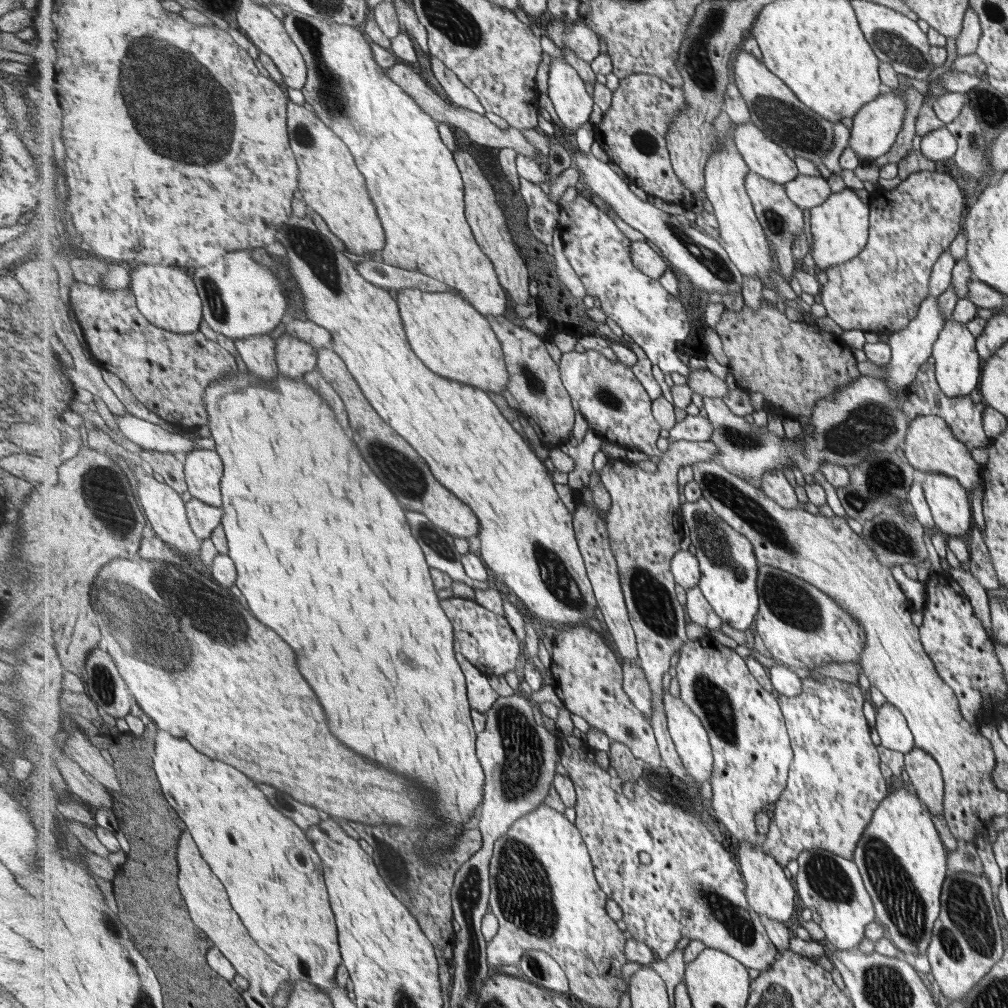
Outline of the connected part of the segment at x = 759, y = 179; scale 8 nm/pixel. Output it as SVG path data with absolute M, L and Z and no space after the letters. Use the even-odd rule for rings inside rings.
M750 171L746 178L746 189L752 198L757 216L772 242L776 256L778 273L790 284L798 261L794 258L793 245L798 234L805 234L805 212L792 198L789 198L785 185L763 178L760 174Z

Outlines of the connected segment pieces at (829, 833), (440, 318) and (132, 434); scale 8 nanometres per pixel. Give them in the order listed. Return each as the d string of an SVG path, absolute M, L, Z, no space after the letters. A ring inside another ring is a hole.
M825 677L822 682L803 679L802 683L803 692L800 694L778 697L792 738L794 759L787 788L774 804L771 829L761 844L765 854L772 855L786 870L791 860L799 859L803 851L812 849L829 850L842 858L855 859L857 843L871 825L881 801L888 796L886 778L881 772L880 749L871 740L871 726L863 714L865 695L860 685L830 677Z
M418 288L397 290L397 300L409 344L429 369L484 392L501 395L507 390L510 375L500 339L489 319L472 303L460 294L425 292Z
M115 414L114 417L124 436L142 449L175 453L180 456L195 450L194 434L186 438L131 414Z

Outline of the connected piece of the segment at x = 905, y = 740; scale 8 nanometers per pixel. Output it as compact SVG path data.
M884 703L876 709L876 729L881 744L889 750L905 754L914 747L912 734L905 717L892 704Z

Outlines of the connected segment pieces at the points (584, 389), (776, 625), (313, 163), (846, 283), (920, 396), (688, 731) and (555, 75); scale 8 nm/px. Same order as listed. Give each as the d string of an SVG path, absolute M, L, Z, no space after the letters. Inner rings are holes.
M585 350L582 354L575 351L562 353L559 366L561 379L564 380L569 396L579 405L579 412L587 420L589 428L593 429L603 440L618 446L633 447L641 450L648 456L657 456L659 458L664 454L657 446L662 424L657 422L653 414L653 400L651 400L651 396L647 394L647 390L639 382L639 378L631 372L631 366L619 361L613 362L613 360L605 358L601 352L595 352L595 350Z
M760 565L758 586L760 613L756 632L774 658L802 669L829 662L860 662L867 646L866 630L832 596L804 578L767 565Z
M289 101L288 104L289 138L291 139L298 165L300 166L299 196L306 202L309 210L317 211L330 226L330 229L345 242L348 251L359 256L383 250L388 243L386 232L381 222L376 204L371 200L365 176L359 172L347 144L329 128L325 126L311 110L303 105Z
M920 170L911 173L897 186L890 190L876 187L869 196L872 207L871 226L868 245L863 252L840 265L833 265L826 271L828 281L822 289L821 303L827 315L843 331L863 330L876 335L891 334L904 330L908 322L916 317L920 302L929 294L929 277L937 257L947 250L949 243L957 236L961 226L963 212L963 196L953 182L953 178L945 173L931 170Z
M930 358L924 363L916 374L916 378L911 381L905 389L906 401L902 404L902 412L909 419L919 415L933 415L944 419L948 427L952 430L953 436L960 439L969 449L985 447L989 439L985 436L982 424L981 413L985 408L983 403L973 404L968 396L959 396L958 398L947 397L941 390L933 376L933 361Z
M668 689L664 692L664 707L668 729L689 774L699 782L709 781L715 762L708 729L691 707Z
M551 58L548 77L548 96L565 128L577 129L591 120L594 96L585 88L577 70L563 59Z

